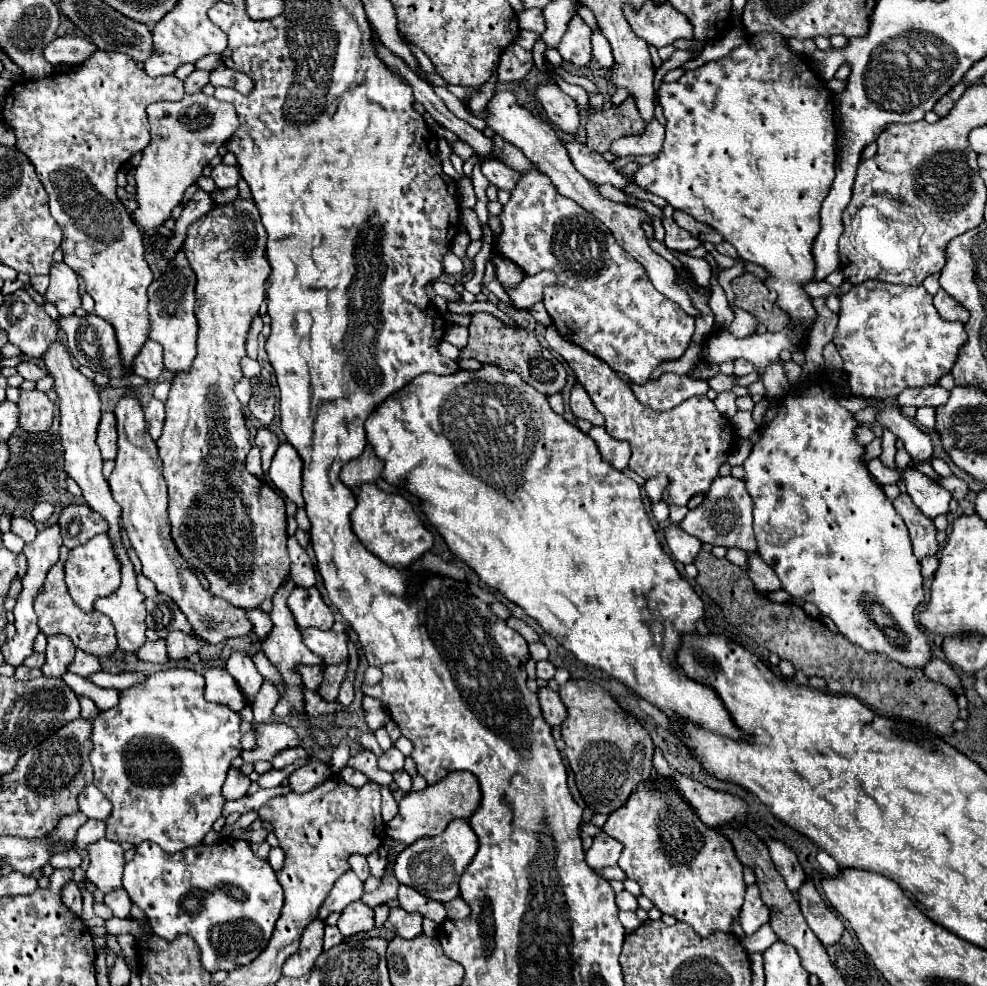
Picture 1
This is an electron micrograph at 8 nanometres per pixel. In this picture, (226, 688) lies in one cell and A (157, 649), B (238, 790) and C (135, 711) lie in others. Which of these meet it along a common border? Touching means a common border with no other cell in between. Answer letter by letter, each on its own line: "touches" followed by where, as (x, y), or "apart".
A: apart
B: apart
C: touches (213, 702)

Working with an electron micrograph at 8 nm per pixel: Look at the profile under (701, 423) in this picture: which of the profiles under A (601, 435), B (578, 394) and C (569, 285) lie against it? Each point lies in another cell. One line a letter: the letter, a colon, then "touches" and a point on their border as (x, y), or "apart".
A: touches (620, 440)
B: touches (592, 403)
C: touches (590, 353)

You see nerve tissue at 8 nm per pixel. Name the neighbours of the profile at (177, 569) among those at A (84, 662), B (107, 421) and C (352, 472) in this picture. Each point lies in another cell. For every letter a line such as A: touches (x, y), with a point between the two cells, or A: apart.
A: apart
B: touches (117, 435)
C: apart

